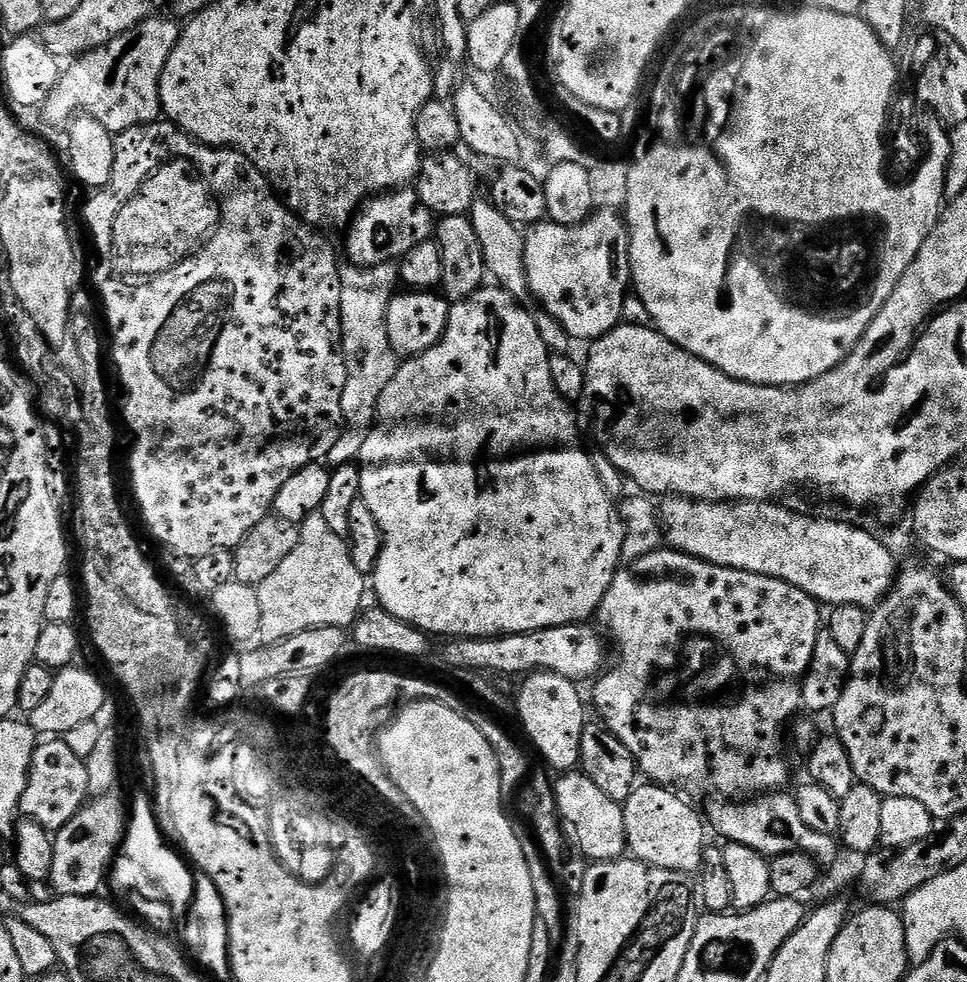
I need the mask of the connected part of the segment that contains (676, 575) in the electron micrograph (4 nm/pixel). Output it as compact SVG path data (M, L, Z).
M668 546L621 567L598 609L598 620L608 627L616 643L616 661L612 669L610 664L607 671L595 681L596 689L592 692L592 700L597 704L596 712L601 716L599 719L603 727L613 732L622 746L630 750L636 759L637 769L643 775L645 772L649 781L661 786L671 786L685 793L701 792L704 796L712 796L708 798L723 798L729 802L747 802L765 794L779 793L783 789L780 787L788 780L788 760L784 757L784 723L797 719L796 711L801 711L804 702L804 678L812 664L818 638L822 635L820 611L822 608L818 601L810 594L798 590L798 586L790 586L778 578L762 574L723 568Z

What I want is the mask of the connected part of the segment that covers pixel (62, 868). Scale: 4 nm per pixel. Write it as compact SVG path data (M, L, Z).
M105 794L95 797L84 805L80 812L54 836L54 866L50 877L53 893L56 896L96 896L103 886L104 879L109 879L110 869L121 851L126 835L126 808L120 805L116 794Z

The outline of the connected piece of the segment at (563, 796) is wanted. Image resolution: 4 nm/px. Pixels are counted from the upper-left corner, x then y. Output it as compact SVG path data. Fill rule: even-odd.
M583 771L565 772L559 779L555 781L554 787L560 818L570 829L571 835L572 832L576 835L581 854L589 856L587 859L592 862L621 859L628 847L622 805L614 802L614 798L606 798L606 794L602 794L602 790L598 790L598 786L594 786L594 782L590 782L590 778Z

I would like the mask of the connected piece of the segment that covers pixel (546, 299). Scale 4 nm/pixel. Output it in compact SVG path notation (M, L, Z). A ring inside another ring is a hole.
M593 211L583 224L531 225L524 238L528 262L528 283L541 300L543 311L553 316L573 341L595 342L618 327L624 320L624 300L630 295L630 261L628 258L628 226L619 211Z

